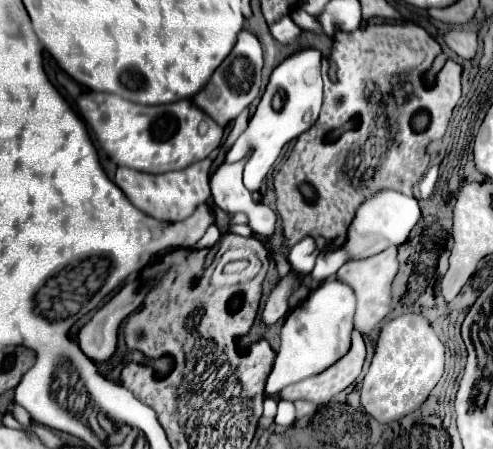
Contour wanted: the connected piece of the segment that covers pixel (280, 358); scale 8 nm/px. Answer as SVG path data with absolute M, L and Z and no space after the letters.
M331 278L313 290L313 294L287 316L281 328L281 348L267 378L267 396L277 396L277 392L289 384L297 384L309 376L321 374L325 368L341 360L341 356L345 356L345 352L351 348L353 314L355 294L347 284Z

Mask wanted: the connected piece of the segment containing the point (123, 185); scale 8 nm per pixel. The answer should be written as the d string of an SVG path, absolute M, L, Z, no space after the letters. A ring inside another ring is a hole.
M209 158L195 162L185 170L165 172L165 174L147 174L147 172L133 172L133 168L117 168L115 184L145 214L159 218L159 220L167 220L167 222L179 222L191 216L197 210L197 206L203 204L211 196L207 188L209 170L211 170Z

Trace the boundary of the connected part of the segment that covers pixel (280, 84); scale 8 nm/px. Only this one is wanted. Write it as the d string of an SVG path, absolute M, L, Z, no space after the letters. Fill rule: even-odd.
M301 50L287 60L283 60L271 74L269 84L265 88L265 94L257 106L257 112L253 114L247 130L237 138L233 148L227 152L227 162L239 162L247 156L243 183L251 191L259 190L265 176L269 174L271 166L279 158L283 146L291 140L295 140L299 134L309 130L321 110L323 102L323 82L321 82L321 52L319 50ZM279 96L283 100L283 108L273 108L273 98Z

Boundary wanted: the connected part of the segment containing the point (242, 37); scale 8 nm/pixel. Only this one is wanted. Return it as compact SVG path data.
M241 30L235 48L231 54L223 60L223 64L215 70L209 84L193 96L193 102L207 112L217 124L227 126L231 120L235 120L261 92L261 70L263 70L263 50L259 40L249 32Z

